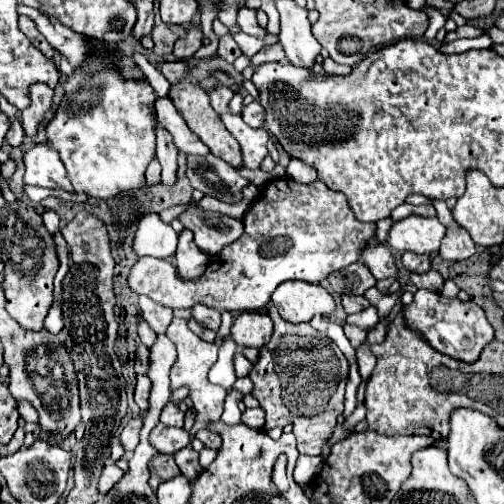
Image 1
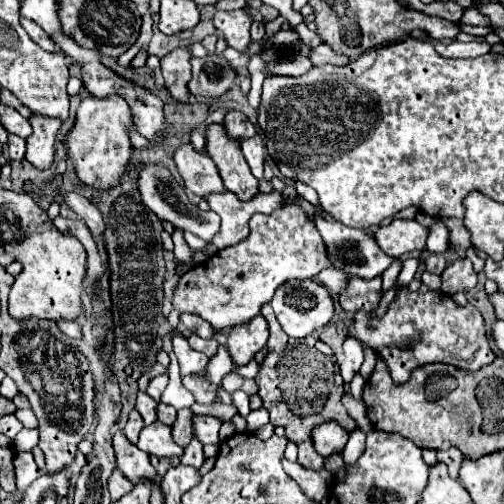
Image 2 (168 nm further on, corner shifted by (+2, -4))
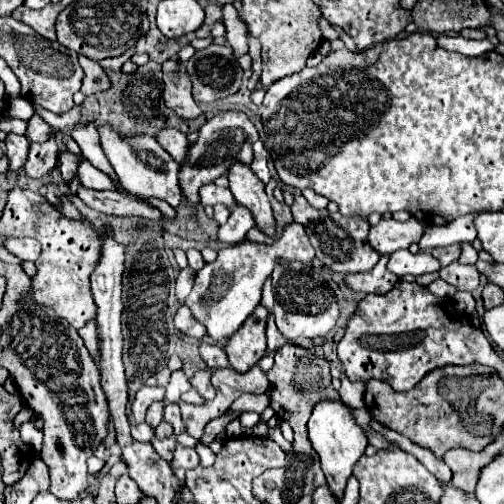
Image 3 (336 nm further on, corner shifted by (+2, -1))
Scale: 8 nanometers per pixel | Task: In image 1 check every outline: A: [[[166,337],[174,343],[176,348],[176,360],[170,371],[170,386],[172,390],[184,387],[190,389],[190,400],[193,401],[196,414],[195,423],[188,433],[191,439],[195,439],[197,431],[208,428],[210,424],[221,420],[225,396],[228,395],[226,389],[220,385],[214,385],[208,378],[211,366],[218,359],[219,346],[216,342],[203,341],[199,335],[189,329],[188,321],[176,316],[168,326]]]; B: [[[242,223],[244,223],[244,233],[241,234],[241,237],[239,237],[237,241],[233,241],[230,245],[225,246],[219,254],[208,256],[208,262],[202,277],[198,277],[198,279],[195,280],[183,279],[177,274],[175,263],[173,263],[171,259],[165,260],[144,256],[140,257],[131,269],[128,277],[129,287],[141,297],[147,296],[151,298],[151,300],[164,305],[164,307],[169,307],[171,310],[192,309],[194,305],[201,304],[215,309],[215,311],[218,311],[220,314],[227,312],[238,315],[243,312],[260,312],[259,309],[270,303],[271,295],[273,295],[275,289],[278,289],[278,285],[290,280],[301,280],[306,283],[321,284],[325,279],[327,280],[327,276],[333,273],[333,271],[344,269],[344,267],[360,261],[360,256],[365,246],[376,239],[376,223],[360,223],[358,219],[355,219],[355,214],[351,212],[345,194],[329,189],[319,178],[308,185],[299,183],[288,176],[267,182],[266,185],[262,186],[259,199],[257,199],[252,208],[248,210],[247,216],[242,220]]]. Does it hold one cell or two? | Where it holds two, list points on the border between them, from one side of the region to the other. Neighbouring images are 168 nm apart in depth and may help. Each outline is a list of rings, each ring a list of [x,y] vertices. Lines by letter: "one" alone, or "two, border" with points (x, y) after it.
A: one
B: one

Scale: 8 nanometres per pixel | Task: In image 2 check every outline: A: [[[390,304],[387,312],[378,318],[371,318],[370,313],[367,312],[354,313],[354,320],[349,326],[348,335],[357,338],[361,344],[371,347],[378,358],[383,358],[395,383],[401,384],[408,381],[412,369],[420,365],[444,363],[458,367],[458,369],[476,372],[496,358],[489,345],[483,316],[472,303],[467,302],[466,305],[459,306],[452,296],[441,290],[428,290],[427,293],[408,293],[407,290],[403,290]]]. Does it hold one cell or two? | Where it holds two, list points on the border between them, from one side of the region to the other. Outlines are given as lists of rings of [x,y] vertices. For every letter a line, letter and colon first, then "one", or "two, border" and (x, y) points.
A: one

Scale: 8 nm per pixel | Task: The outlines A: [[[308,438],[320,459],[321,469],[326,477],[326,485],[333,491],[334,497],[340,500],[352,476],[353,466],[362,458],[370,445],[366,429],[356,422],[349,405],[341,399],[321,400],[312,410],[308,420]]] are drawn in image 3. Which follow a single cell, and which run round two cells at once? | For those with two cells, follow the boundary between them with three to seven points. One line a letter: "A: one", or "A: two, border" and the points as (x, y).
A: one

